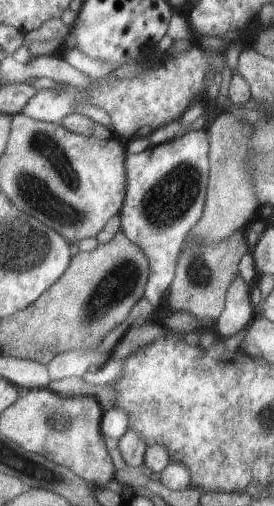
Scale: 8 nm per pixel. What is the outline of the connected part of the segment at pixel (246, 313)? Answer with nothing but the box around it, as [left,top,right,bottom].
[215,274,258,338]

